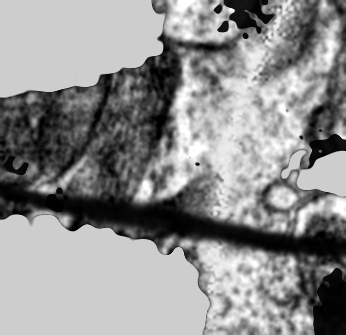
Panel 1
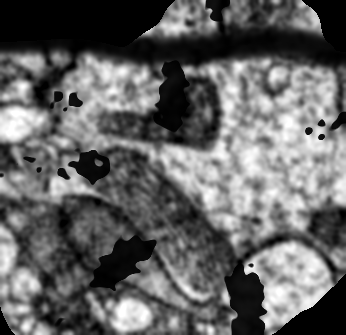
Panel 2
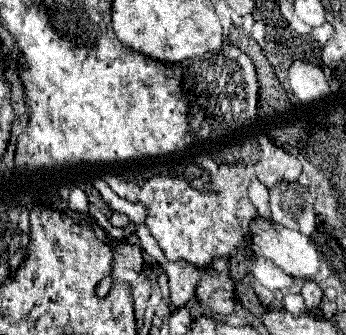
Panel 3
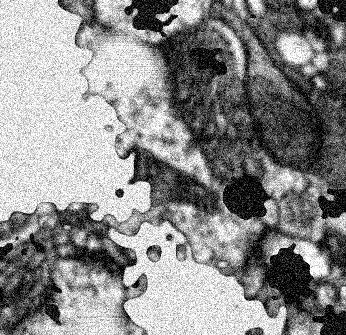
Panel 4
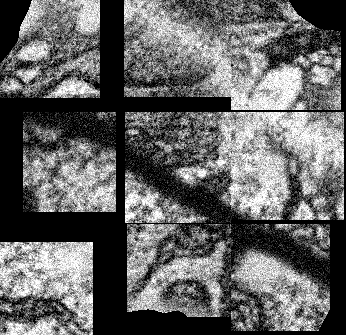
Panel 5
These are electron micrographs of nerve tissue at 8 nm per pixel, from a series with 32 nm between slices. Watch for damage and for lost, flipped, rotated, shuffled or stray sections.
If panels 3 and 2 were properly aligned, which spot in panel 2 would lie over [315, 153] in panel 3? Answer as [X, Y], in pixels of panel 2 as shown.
[46, 213]

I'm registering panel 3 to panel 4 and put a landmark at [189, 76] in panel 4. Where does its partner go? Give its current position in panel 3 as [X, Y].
[202, 100]

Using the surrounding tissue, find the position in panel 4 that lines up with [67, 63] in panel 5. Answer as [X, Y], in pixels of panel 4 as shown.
[258, 42]

